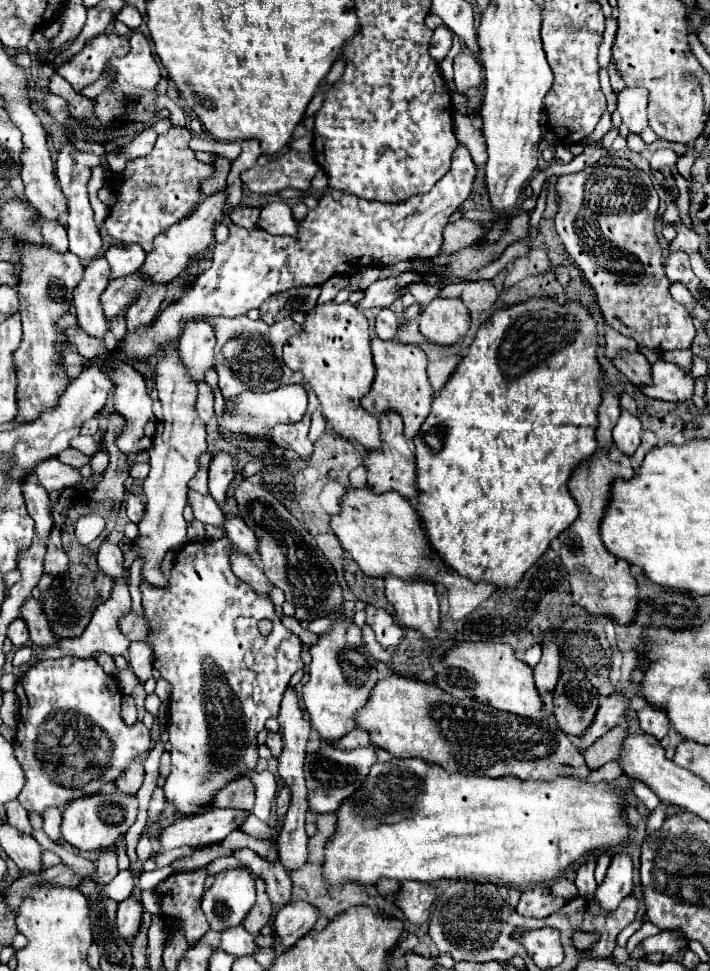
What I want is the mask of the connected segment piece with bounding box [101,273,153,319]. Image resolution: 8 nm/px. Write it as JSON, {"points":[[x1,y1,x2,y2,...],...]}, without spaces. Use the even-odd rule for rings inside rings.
{"points":[[139,273,127,275,123,279,111,279,105,291,101,293,101,305,107,319,113,319,123,307,127,307,131,301,139,297,139,291,149,287,153,283,147,283]]}

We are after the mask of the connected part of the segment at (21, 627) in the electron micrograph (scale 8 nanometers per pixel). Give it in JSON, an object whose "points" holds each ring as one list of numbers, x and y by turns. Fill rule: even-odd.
{"points":[[15,619,9,629,7,629,7,639,15,645,15,647,23,647,27,641,29,641,29,635,27,635,27,627,21,619]]}

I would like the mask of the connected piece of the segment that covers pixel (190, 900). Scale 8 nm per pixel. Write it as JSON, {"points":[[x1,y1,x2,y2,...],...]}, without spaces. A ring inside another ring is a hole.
{"points":[[205,869,185,871,171,875,157,887,161,913,165,915,163,921,169,927,183,927,187,931,189,945,197,943,209,931,209,923,199,907,205,877]]}

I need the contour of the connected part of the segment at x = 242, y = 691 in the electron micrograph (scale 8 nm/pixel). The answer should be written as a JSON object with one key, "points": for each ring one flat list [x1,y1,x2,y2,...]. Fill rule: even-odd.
{"points":[[227,537,187,543,171,569,169,587,151,589,147,583,141,583,143,609,151,621,149,639,155,653,153,665,161,677,173,685,167,721,173,767,163,791,165,799,175,805,175,813,181,817,205,813,205,809,211,807,215,793,257,767,257,733,265,727,267,719,279,715,281,697,291,675,297,669,303,669,299,637,283,627,273,611,271,599,257,595,247,583,233,575,229,549,231,541],[263,617,273,621,273,631,267,637,261,637,257,629,257,623]]}

